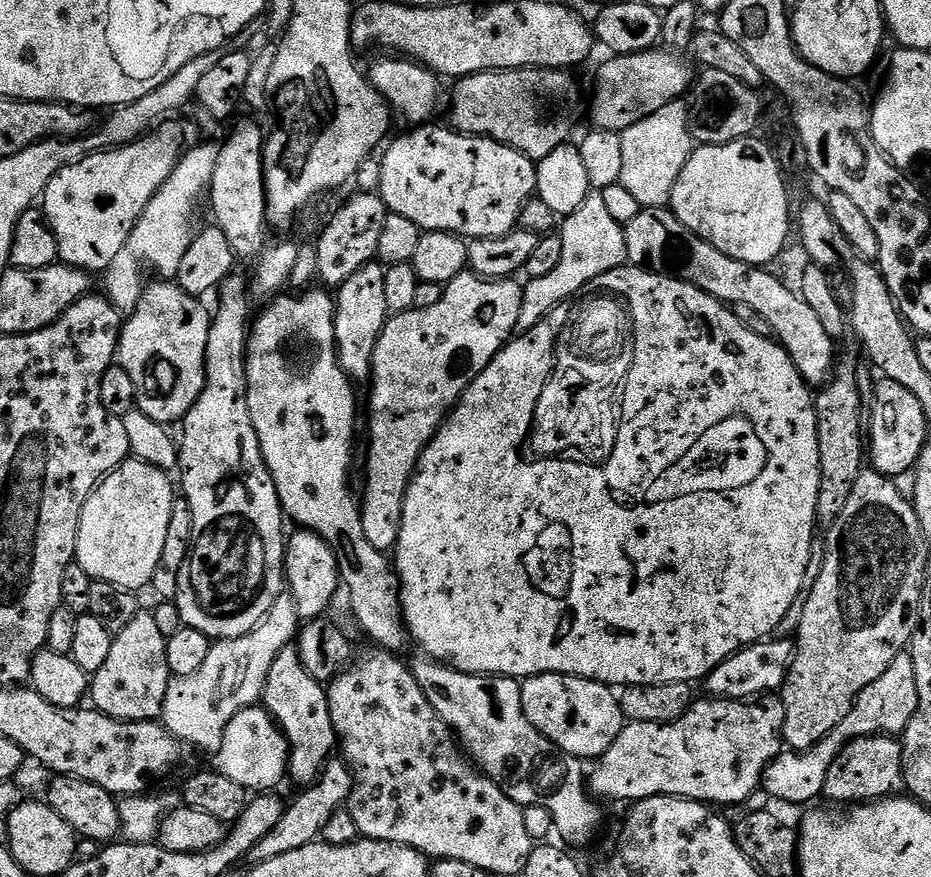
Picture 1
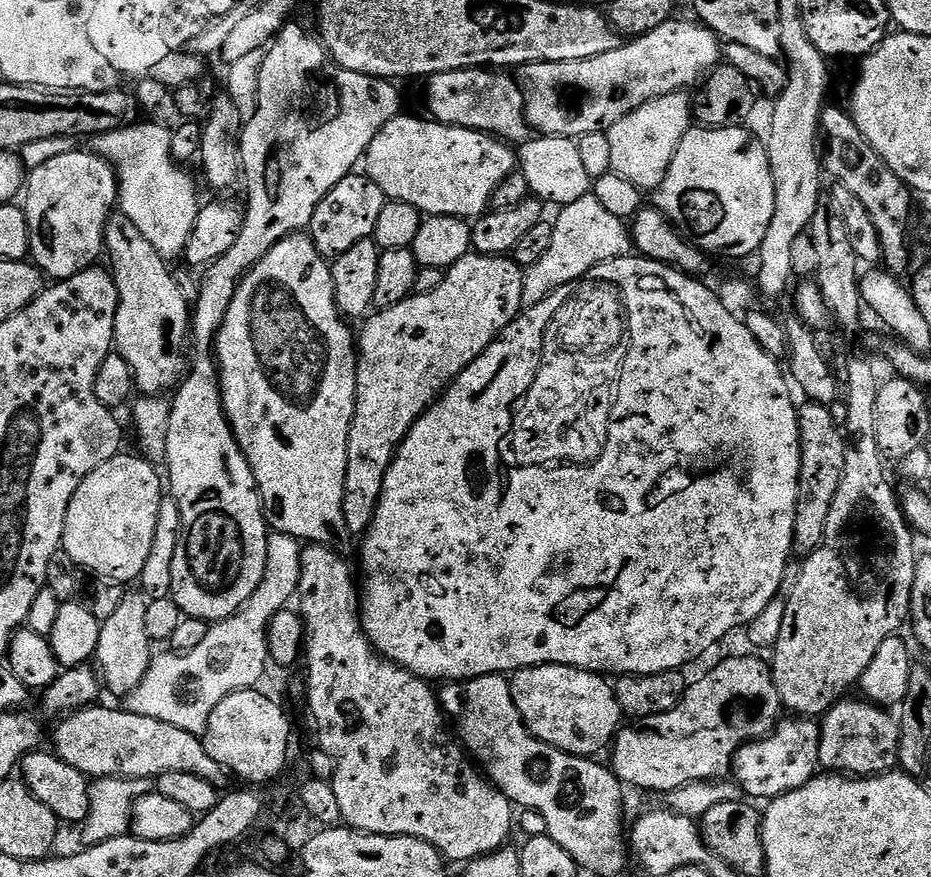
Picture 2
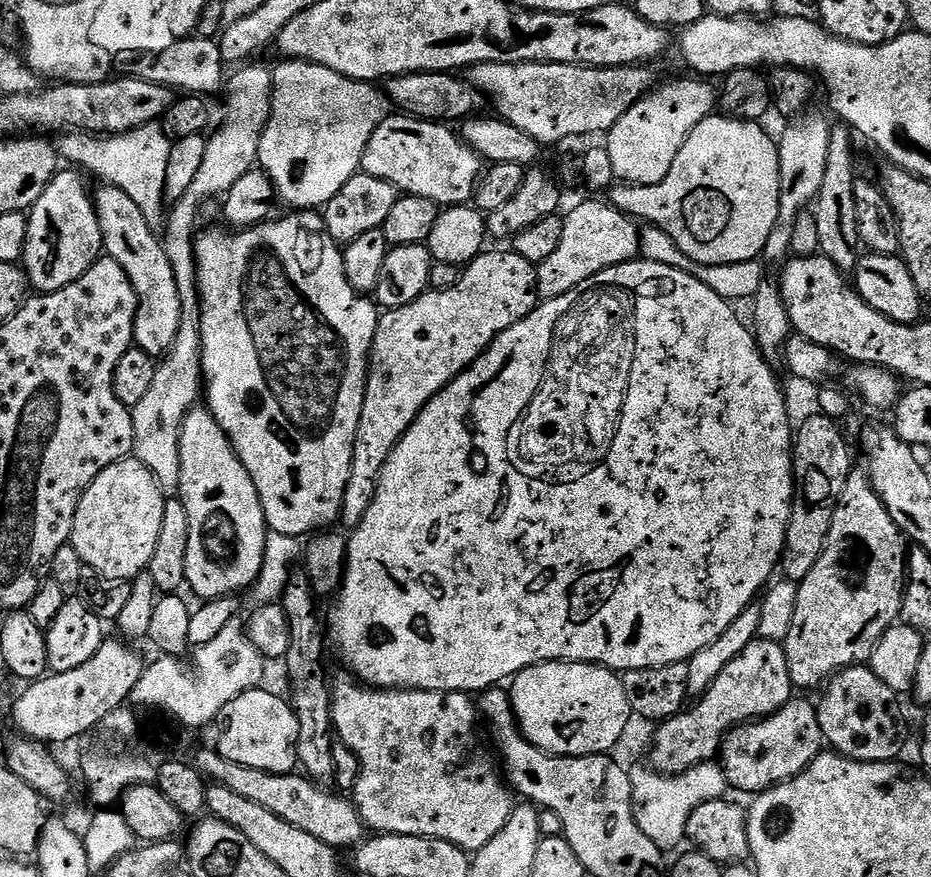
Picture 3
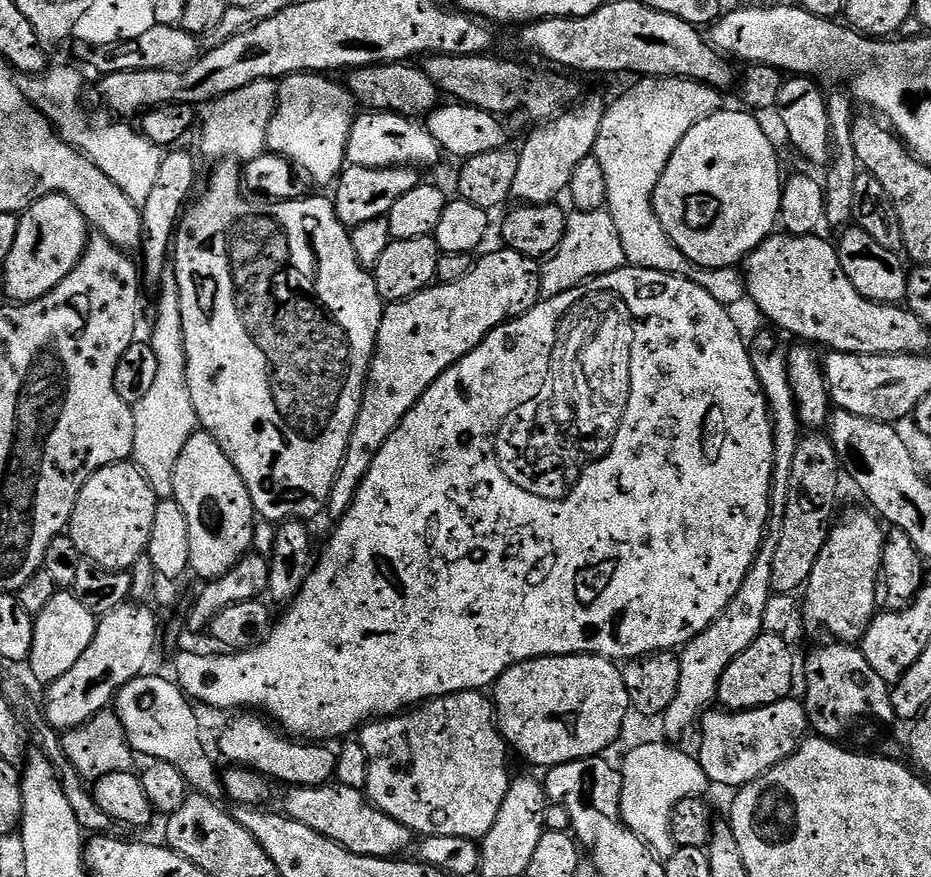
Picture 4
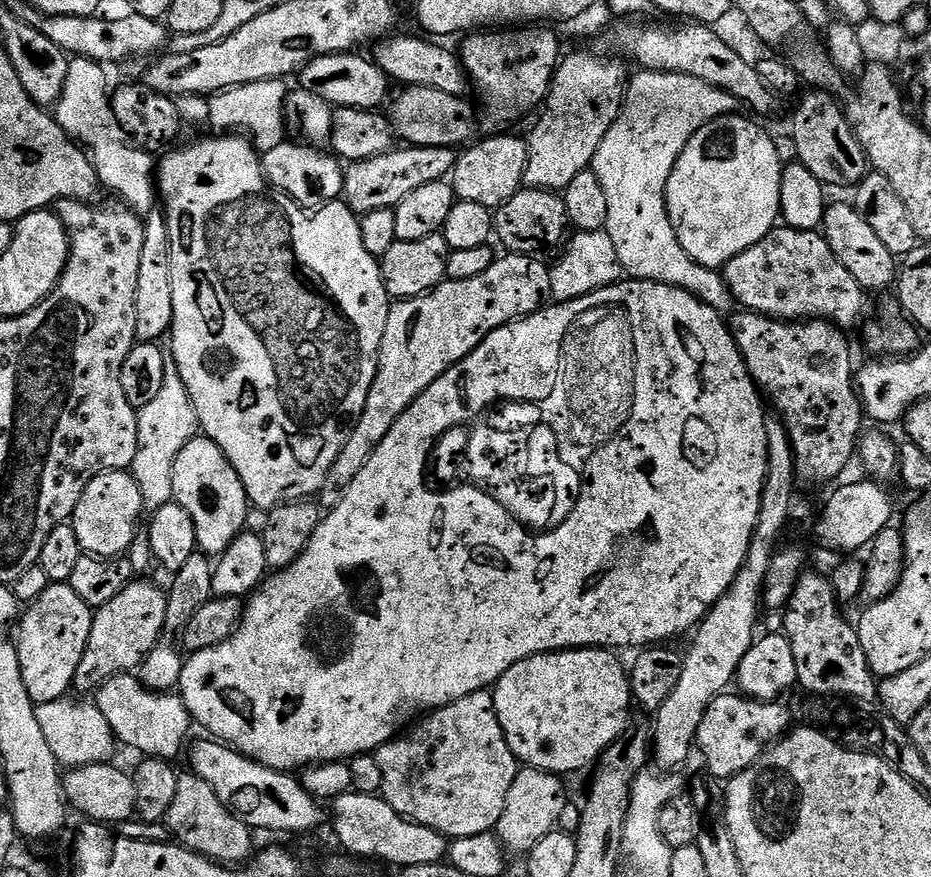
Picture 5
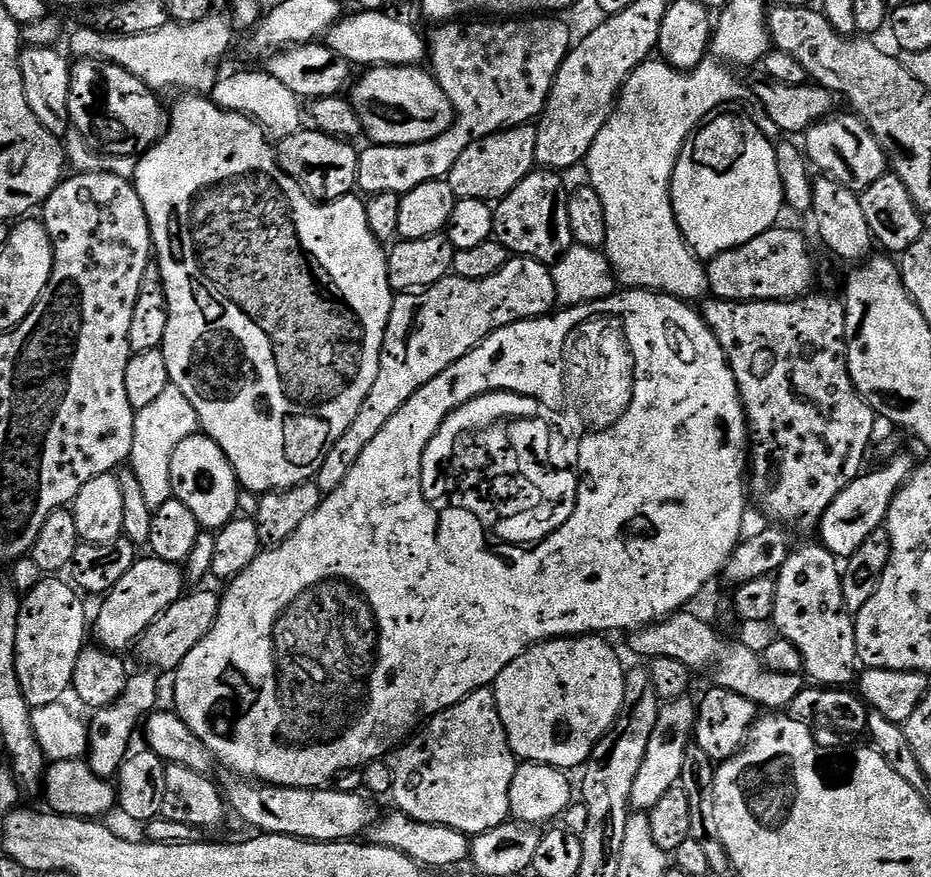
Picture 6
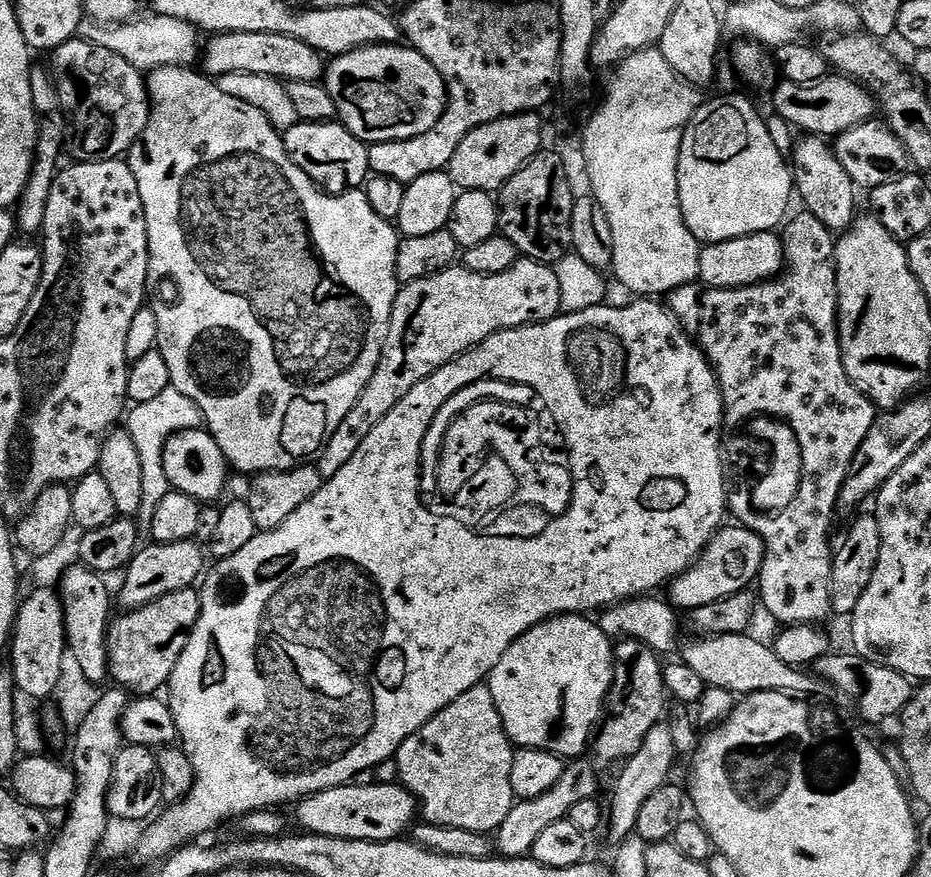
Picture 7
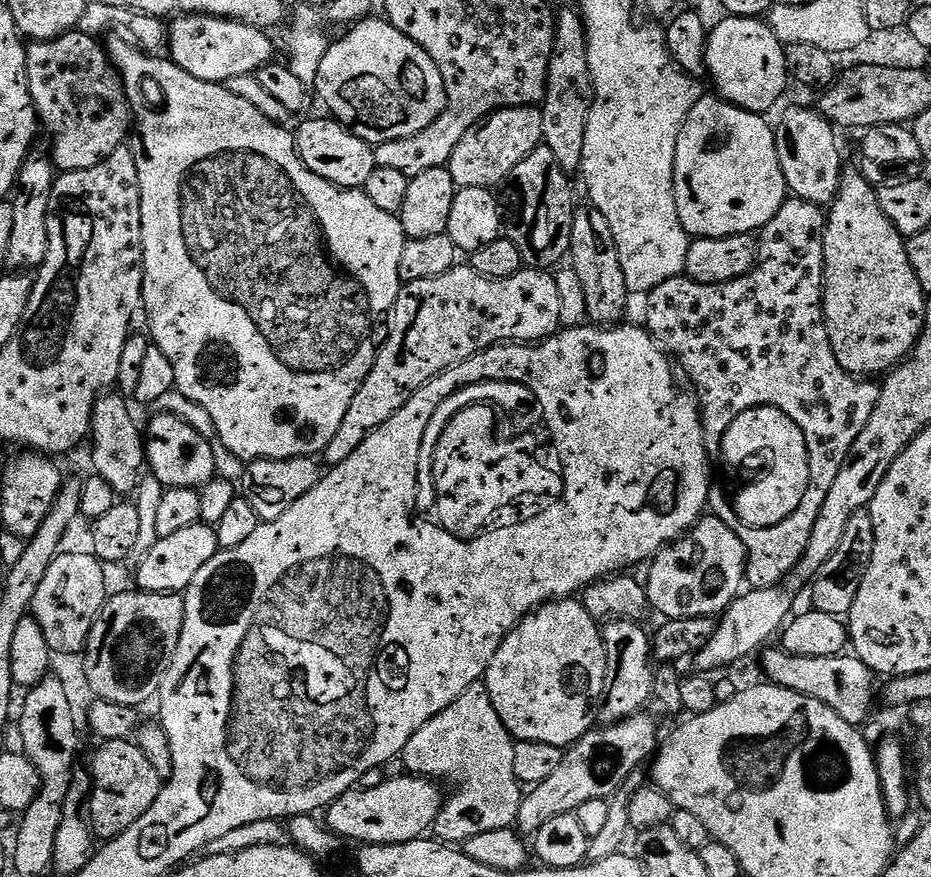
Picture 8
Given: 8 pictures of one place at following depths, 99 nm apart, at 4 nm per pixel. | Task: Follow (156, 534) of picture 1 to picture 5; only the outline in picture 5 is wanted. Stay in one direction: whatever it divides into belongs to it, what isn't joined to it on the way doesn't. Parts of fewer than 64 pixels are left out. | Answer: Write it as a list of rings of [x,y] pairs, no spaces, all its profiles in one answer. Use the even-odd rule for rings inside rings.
[[[131,471],[97,472],[89,479],[70,517],[74,534],[78,534],[81,553],[101,558],[123,557],[137,538],[136,527],[140,524],[140,515],[145,515],[145,512],[142,490],[138,490],[138,482]]]

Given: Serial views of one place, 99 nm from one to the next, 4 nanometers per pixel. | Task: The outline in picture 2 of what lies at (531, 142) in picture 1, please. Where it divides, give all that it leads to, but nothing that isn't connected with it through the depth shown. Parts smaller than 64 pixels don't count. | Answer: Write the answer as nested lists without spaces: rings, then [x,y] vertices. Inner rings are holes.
[[[467,68],[435,72],[427,77],[427,115],[438,123],[450,127],[464,127],[484,132],[505,142],[523,142],[529,139],[530,127],[524,117],[524,92],[519,83],[508,74],[486,68]]]

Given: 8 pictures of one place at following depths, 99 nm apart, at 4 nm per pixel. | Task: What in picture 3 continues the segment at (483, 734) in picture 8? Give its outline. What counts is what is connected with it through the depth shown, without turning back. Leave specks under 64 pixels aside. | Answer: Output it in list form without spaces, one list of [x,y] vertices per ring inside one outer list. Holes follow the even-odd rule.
[[[347,678],[348,680],[340,680],[337,684],[333,683],[330,688],[330,695],[332,697],[332,727],[334,729],[335,735],[338,737],[339,743],[343,744],[349,749],[350,752],[357,758],[357,766],[359,772],[357,774],[357,780],[354,787],[354,803],[356,806],[356,812],[360,816],[360,821],[364,823],[365,829],[371,830],[376,834],[383,834],[385,836],[425,836],[431,840],[441,840],[442,842],[450,842],[454,846],[463,848],[465,852],[469,854],[475,854],[482,846],[486,846],[486,842],[490,842],[490,838],[494,838],[494,834],[498,834],[498,830],[502,830],[502,826],[506,826],[506,818],[510,818],[514,807],[514,799],[512,800],[513,793],[509,791],[507,787],[502,783],[501,777],[498,775],[496,777],[496,772],[492,768],[487,768],[486,765],[480,761],[480,752],[476,749],[476,720],[478,721],[478,708],[474,703],[473,697],[466,692],[414,692],[411,690],[377,690],[375,688],[370,688],[367,686],[358,686],[357,681],[352,678]]]

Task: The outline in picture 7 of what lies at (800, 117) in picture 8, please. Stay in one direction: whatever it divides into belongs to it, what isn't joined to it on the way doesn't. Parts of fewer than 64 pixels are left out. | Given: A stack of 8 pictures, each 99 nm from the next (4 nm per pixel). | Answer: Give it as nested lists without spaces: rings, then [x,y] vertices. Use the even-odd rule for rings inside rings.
[[[805,135],[804,141],[797,143],[790,152],[790,171],[794,181],[794,192],[805,204],[807,215],[818,218],[829,232],[839,234],[852,224],[856,208],[854,185],[842,166],[836,160],[833,151],[818,136]],[[792,156],[792,160],[791,160]]]

